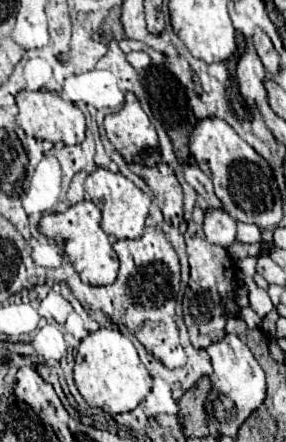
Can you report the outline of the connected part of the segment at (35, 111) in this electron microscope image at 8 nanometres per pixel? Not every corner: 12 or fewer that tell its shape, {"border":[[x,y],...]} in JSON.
{"border":[[58,93],[16,95],[16,121],[38,141],[76,145],[84,113]]}

